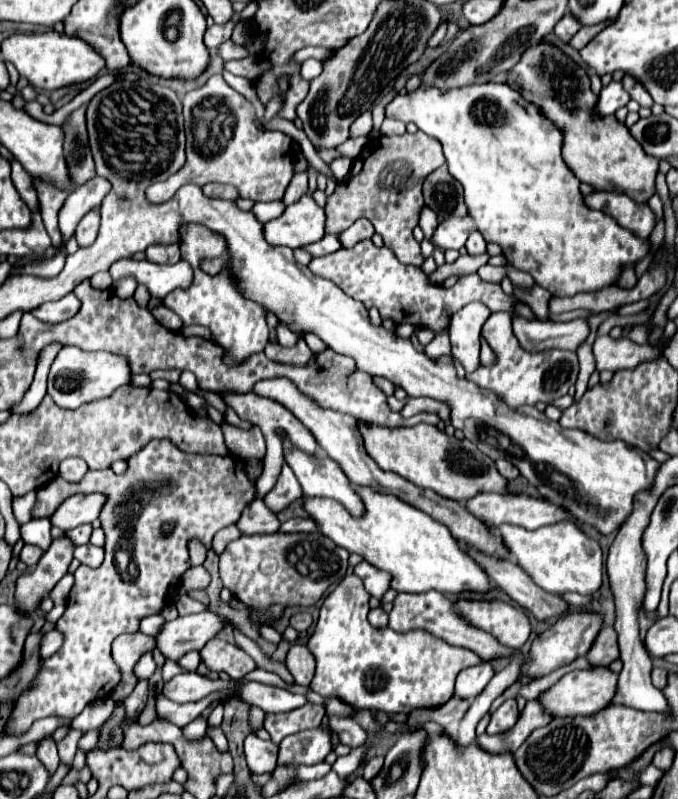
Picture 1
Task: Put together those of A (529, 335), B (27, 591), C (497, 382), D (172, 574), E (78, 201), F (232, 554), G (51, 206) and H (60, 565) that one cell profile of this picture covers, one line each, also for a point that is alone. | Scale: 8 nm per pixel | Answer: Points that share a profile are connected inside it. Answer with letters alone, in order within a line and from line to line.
A
B H
C
D
E
F
G

